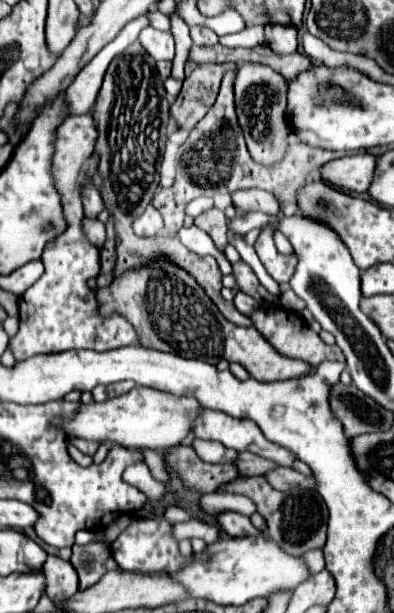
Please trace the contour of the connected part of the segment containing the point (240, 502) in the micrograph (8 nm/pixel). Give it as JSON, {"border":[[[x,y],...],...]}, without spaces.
{"border":[[[214,491],[214,493],[202,495],[198,505],[210,517],[216,517],[216,515],[226,513],[226,511],[234,511],[234,513],[240,513],[240,515],[246,515],[246,517],[256,513],[254,501],[244,497],[244,495],[236,495],[236,493],[216,493]]]}

